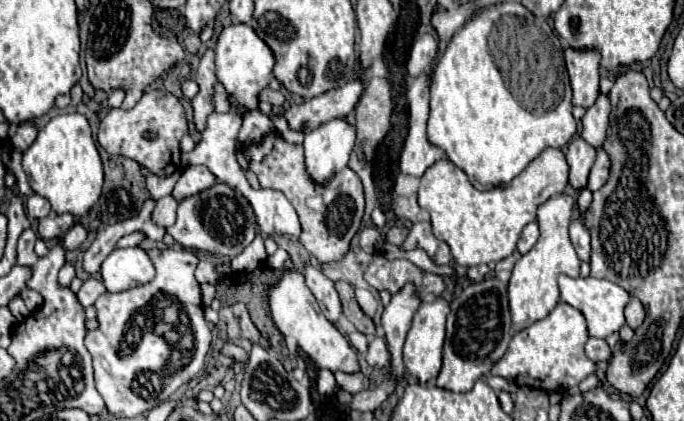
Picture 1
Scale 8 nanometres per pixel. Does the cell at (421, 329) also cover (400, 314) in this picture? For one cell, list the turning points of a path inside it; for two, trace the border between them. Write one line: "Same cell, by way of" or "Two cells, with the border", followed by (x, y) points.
Two cells, with the border (407, 375), (402, 358), (402, 348), (407, 333), (411, 328), (413, 317), (424, 301), (424, 298)

